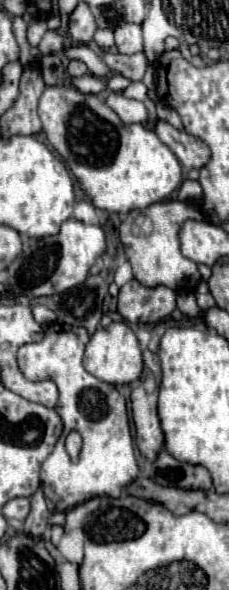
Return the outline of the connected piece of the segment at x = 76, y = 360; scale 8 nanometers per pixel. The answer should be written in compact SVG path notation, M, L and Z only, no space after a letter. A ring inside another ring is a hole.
M51 325L45 329L41 341L21 345L17 355L19 369L29 381L53 381L59 389L55 411L63 419L65 433L41 465L41 487L45 497L59 511L73 509L75 505L81 505L95 495L123 497L125 487L139 475L125 399L115 389L115 385L105 383L85 371L83 351L87 341L87 329L63 329ZM69 431L79 431L83 437L83 449L77 463L73 463L65 451L65 437Z

